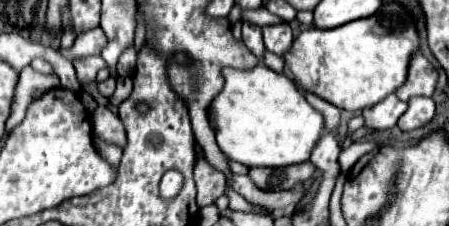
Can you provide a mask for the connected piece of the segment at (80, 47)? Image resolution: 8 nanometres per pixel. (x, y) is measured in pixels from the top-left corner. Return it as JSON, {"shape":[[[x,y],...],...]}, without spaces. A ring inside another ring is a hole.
{"shape":[[[95,28],[95,30],[87,30],[81,36],[77,36],[71,50],[61,50],[61,52],[63,52],[63,56],[67,56],[71,60],[85,58],[85,56],[99,56],[105,44],[107,44],[107,36],[103,34],[101,28]]]}

